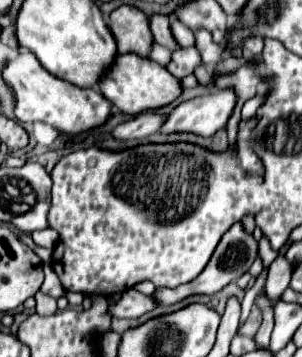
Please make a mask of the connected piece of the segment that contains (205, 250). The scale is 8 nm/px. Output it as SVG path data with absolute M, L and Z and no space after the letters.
M256 117L240 121L238 151L210 153L196 145L140 145L122 153L100 151L96 147L70 153L58 161L52 175L50 227L60 233L52 253L52 267L66 291L98 293L110 297L124 293L148 279L156 287L176 287L192 281L208 265L222 235L246 213L256 213L264 205L264 169L248 139Z

